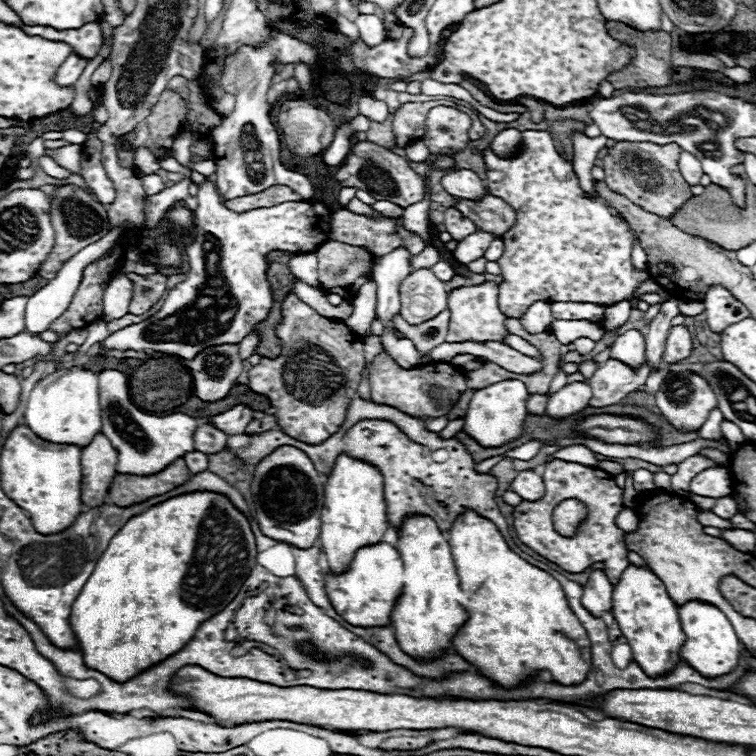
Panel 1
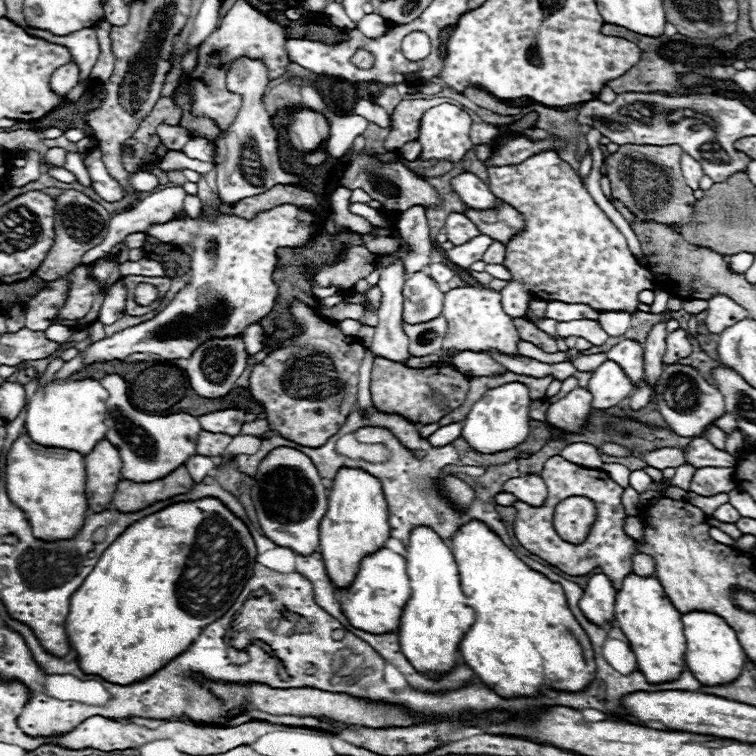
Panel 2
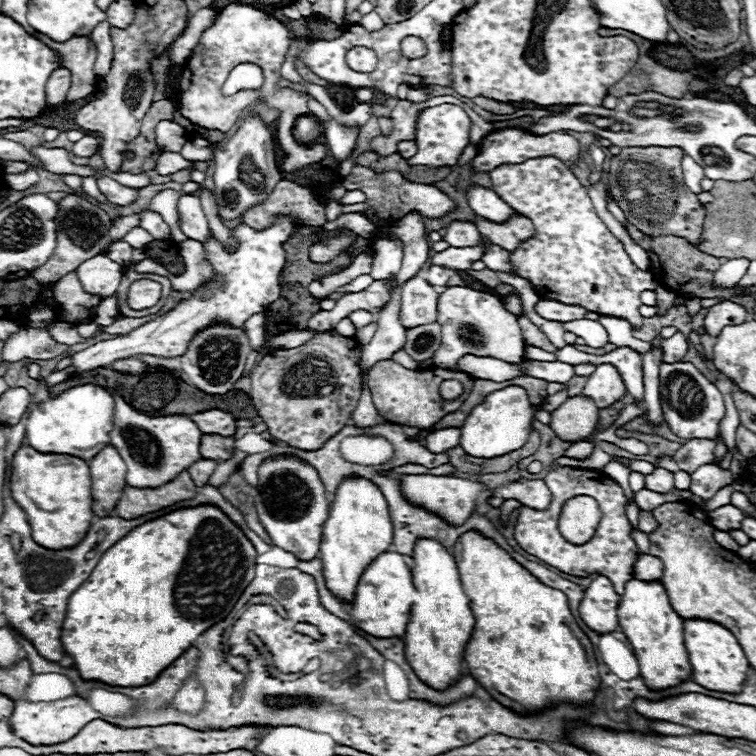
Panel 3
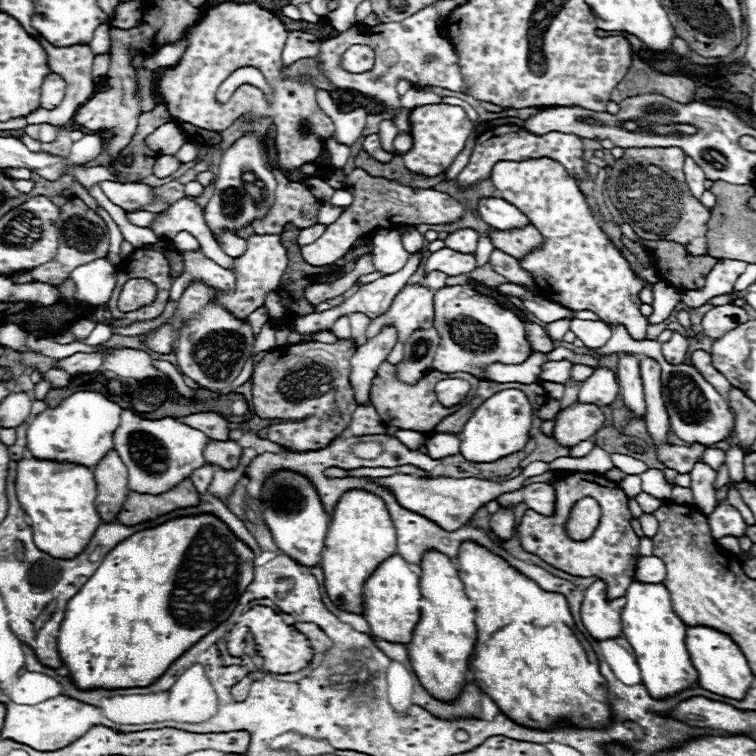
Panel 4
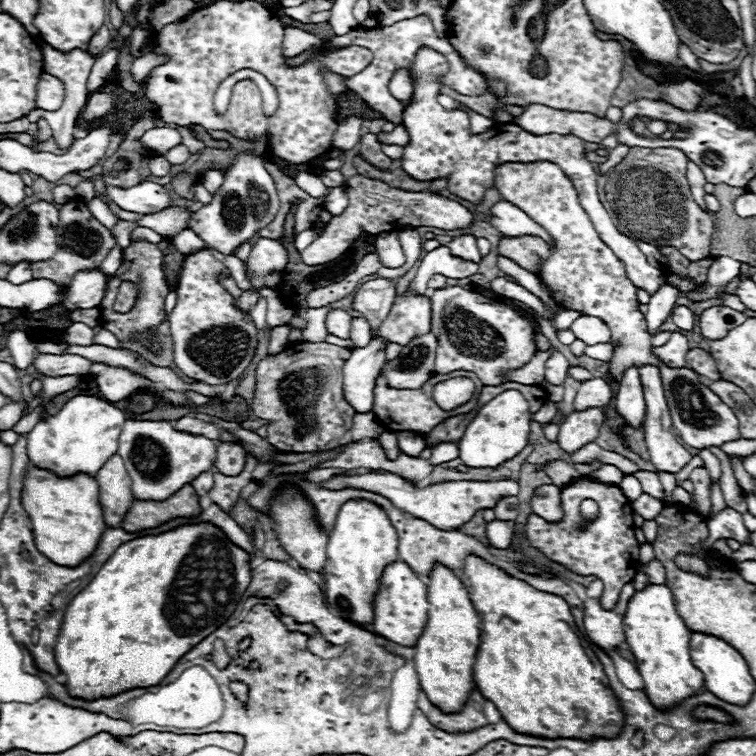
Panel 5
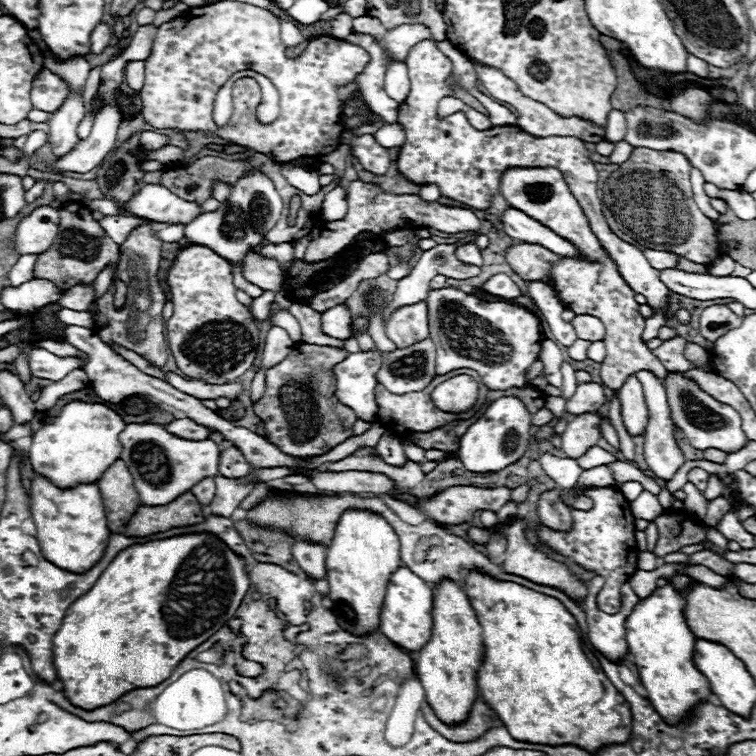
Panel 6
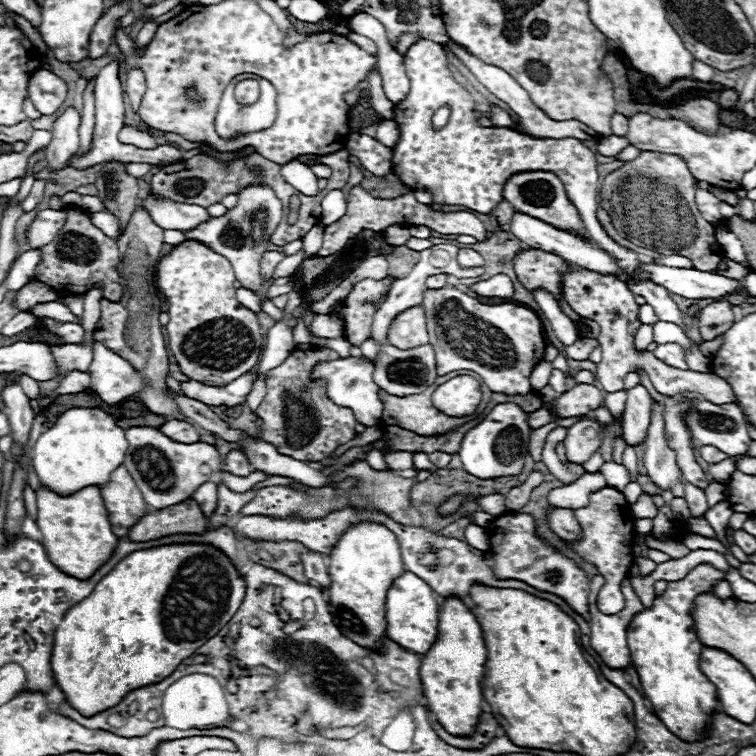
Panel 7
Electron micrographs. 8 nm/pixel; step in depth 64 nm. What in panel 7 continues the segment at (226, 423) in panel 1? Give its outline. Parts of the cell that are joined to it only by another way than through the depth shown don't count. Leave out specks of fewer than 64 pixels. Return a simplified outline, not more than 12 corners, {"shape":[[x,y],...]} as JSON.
{"shape":[[168,420],[158,428],[176,442],[192,444],[198,430],[188,420]]}

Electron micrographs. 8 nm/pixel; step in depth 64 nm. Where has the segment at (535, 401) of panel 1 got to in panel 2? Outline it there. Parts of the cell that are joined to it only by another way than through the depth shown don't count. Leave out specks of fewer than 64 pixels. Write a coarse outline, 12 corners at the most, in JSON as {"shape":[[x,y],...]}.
{"shape":[[546,400],[530,404],[532,420],[546,422]]}

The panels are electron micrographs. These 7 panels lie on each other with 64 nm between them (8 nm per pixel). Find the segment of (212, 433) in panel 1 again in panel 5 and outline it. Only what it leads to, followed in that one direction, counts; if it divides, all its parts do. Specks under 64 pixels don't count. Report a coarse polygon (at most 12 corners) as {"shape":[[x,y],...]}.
{"shape":[[218,444],[216,470],[238,476],[246,464],[240,444]]}

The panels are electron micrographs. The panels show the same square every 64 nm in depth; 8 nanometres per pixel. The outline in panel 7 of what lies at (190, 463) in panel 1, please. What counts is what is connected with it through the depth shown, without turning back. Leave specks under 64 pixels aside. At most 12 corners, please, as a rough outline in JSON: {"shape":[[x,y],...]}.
{"shape":[[204,482],[192,498],[204,516],[218,506],[218,486]]}

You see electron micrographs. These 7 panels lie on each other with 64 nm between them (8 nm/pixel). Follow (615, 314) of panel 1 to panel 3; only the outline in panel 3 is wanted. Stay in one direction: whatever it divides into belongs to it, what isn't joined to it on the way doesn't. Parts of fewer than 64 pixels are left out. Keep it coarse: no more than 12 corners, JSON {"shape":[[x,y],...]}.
{"shape":[[608,316],[598,320],[616,348],[648,352],[650,342],[636,340],[626,320]]}

